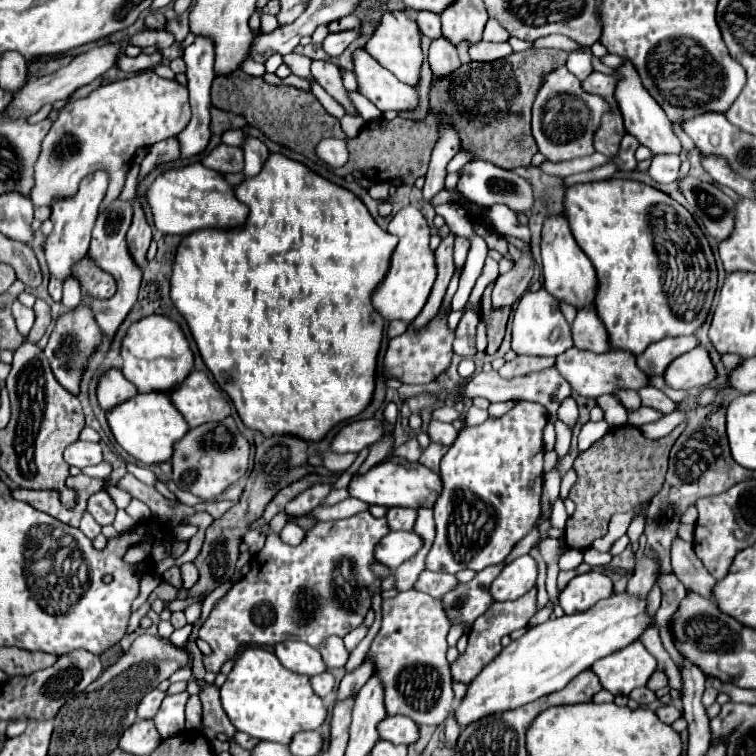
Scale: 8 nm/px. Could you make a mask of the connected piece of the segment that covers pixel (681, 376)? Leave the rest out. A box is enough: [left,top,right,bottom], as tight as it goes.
[663,346,715,390]

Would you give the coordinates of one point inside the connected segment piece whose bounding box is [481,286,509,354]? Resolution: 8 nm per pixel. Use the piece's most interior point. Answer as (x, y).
(497, 319)

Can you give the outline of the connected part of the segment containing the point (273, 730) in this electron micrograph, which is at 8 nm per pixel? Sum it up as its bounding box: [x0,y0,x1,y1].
[221,648,327,744]

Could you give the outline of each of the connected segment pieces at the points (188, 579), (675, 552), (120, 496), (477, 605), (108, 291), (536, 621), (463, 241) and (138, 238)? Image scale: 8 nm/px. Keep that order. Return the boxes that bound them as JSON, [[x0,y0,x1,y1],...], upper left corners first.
[[181,564,199,588],[671,538,717,598],[105,486,131,508],[441,564,503,634],[77,256,117,300],[526,600,559,629],[455,236,469,268],[127,198,151,266]]

